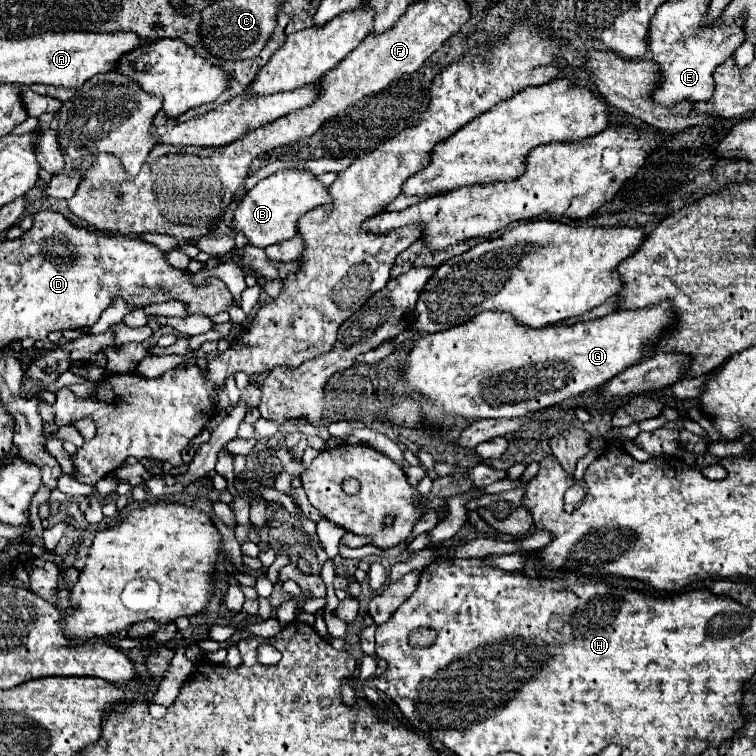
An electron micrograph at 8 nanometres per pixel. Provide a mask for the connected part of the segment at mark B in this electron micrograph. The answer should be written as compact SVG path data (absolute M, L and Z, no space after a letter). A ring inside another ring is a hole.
M283 168L277 174L261 180L251 192L245 194L233 226L237 232L243 232L247 240L257 248L267 248L269 244L289 240L297 234L297 220L315 206L331 202L327 186L317 180L307 168Z

